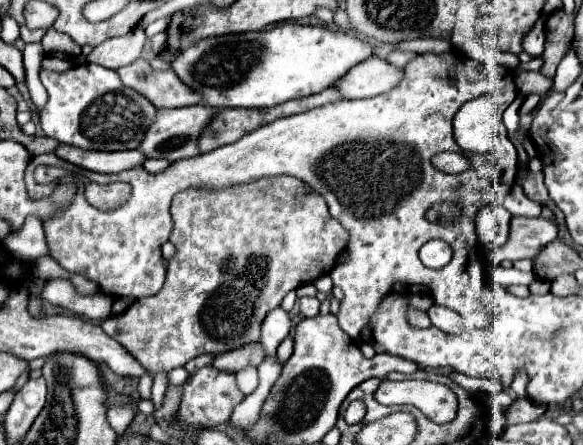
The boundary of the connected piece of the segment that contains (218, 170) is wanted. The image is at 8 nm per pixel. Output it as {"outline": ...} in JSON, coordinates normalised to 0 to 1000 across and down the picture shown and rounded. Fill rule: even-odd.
{"outline":[[[775,117],[717,121],[693,157],[693,180],[662,211],[624,225],[587,225],[518,256],[477,265],[401,324],[295,364],[274,391],[257,391],[247,378],[206,391],[165,391],[134,378],[96,346],[55,351],[62,360],[48,364],[41,400],[48,402],[48,436],[65,436],[65,445],[89,431],[89,413],[72,418],[55,400],[65,369],[113,378],[168,413],[226,413],[223,449],[189,476],[158,467],[144,436],[134,431],[110,481],[75,503],[86,575],[117,611],[161,629],[185,665],[264,665],[274,656],[285,625],[274,553],[288,544],[297,512],[292,449],[298,436],[326,418],[377,427],[449,396],[494,391],[528,409],[545,436],[552,436],[566,481],[600,521],[600,548],[593,557],[597,589],[580,593],[566,611],[566,625],[573,643],[583,643],[590,656],[580,724],[604,764],[614,764],[617,742],[635,724],[662,661],[707,652],[693,643],[734,647],[748,683],[786,706],[834,697],[823,674],[834,652],[830,620],[810,611],[810,593],[820,584],[810,490],[823,463],[864,449],[882,413],[889,364],[885,355],[844,360],[840,346],[796,346],[796,337],[782,328],[775,265],[796,229],[827,211],[823,139],[803,135],[782,117],[779,126]],[[765,337],[799,351],[810,373],[786,396],[748,382],[738,355]],[[762,454],[782,458],[792,481],[779,499],[734,499],[727,490],[731,472]],[[741,535],[762,539],[779,562],[775,584],[755,607],[727,602],[717,580],[720,553]]]}

